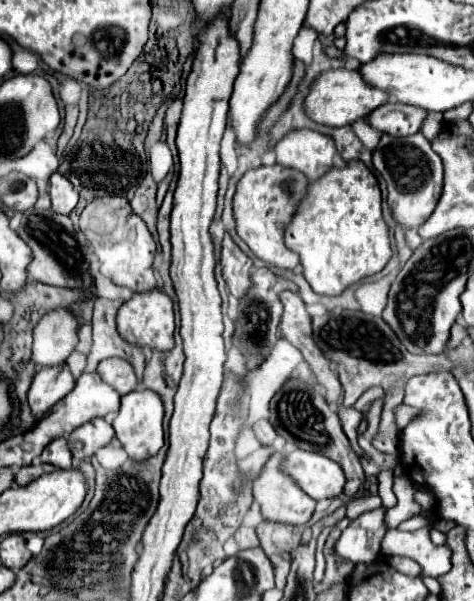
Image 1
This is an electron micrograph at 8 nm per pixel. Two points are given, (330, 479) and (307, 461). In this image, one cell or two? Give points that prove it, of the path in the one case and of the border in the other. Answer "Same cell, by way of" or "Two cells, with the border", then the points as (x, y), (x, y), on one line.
Same cell, by way of (316, 475)

